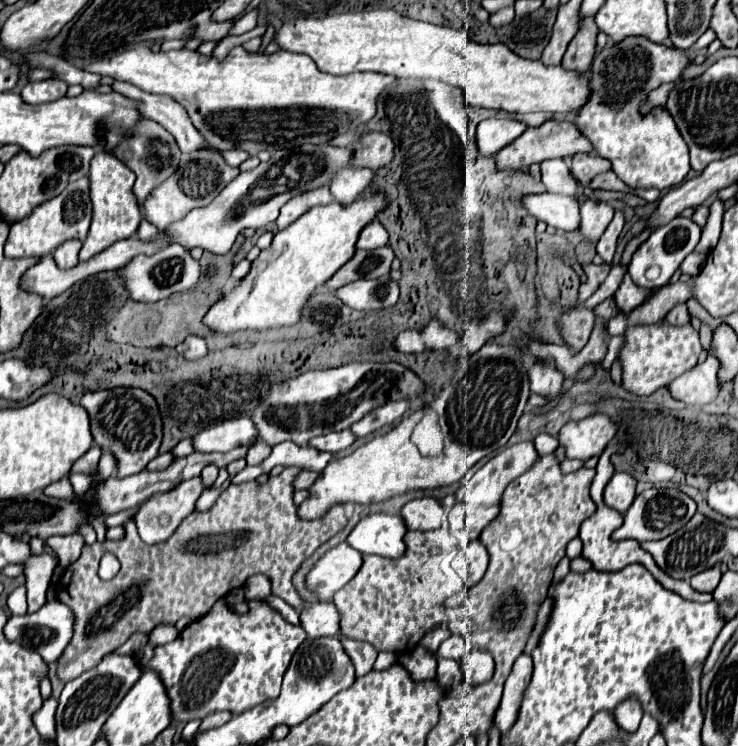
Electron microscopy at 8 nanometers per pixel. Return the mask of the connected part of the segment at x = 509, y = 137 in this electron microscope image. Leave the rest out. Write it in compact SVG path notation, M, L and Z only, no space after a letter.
M498 112L492 118L486 118L478 124L476 136L478 136L478 148L484 156L492 156L500 152L504 146L512 144L522 132L526 130L526 124L516 120L510 114Z

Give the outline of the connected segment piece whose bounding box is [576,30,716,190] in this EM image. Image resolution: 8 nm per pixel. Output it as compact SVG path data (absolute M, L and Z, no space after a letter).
M708 30L688 52L680 52L678 48L652 44L644 38L628 38L622 44L604 48L596 56L590 68L592 100L588 100L586 108L576 114L576 126L586 138L590 138L596 154L612 162L612 170L628 188L670 190L678 186L690 172L688 146L676 132L672 116L668 116L664 108L656 108L656 112L640 116L638 108L650 90L664 82L678 80L688 64L686 56L690 52L708 48L714 40L716 34Z

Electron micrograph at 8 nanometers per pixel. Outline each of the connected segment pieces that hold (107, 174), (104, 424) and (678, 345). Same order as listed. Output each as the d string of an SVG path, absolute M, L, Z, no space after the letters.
M98 152L92 158L92 162L90 162L90 200L92 200L94 212L92 212L90 230L88 230L84 246L80 250L80 260L88 260L88 258L96 256L98 252L102 252L104 248L108 248L110 244L124 240L124 238L132 238L136 234L142 214L140 214L138 200L132 194L132 184L134 184L132 170L126 168L124 164L120 164L120 160L116 160L112 154Z
M138 388L86 392L80 400L80 406L84 406L90 416L90 432L94 442L102 450L110 450L114 454L118 464L118 470L116 470L118 478L142 472L146 464L152 458L156 458L160 440L162 440L162 420L160 420L156 400L148 392Z
M660 320L652 326L628 326L624 332L624 346L618 352L622 386L634 396L650 396L658 388L670 384L676 376L694 368L700 351L699 332L690 324L672 326L666 320Z

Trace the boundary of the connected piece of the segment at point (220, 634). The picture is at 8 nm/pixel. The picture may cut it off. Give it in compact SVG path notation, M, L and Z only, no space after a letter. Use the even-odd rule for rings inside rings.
M218 600L212 606L212 616L202 616L192 622L174 642L156 646L154 658L146 666L156 668L164 684L168 684L174 720L202 720L220 710L236 716L276 698L292 654L306 638L302 626L292 626L260 600L248 602L248 614L228 612L224 604L226 600Z

